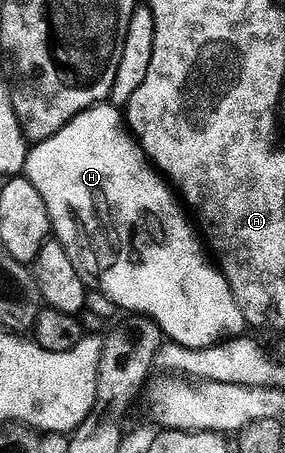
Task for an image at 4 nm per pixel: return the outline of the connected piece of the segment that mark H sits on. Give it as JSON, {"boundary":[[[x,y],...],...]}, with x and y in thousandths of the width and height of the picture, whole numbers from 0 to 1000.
{"boundary":[[[379,225],[347,230],[340,238],[319,238],[263,256],[242,274],[218,278],[218,287],[204,287],[204,296],[116,316],[98,331],[98,355],[84,369],[84,380],[102,402],[133,419],[133,428],[147,428],[147,446],[161,446],[161,464],[175,464],[193,528],[211,534],[218,545],[235,547],[242,570],[256,574],[260,596],[270,598],[312,638],[354,645],[439,691],[449,687],[463,689],[449,693],[474,693],[481,700],[537,706],[593,753],[635,759],[642,766],[751,766],[768,753],[804,753],[860,740],[863,709],[856,695],[793,623],[782,600],[772,598],[751,581],[747,567],[723,554],[719,532],[695,519],[649,453],[625,439],[604,408],[551,380],[544,362],[523,353],[481,318],[474,300],[442,280],[442,265],[425,241],[396,238],[389,227]]]}

